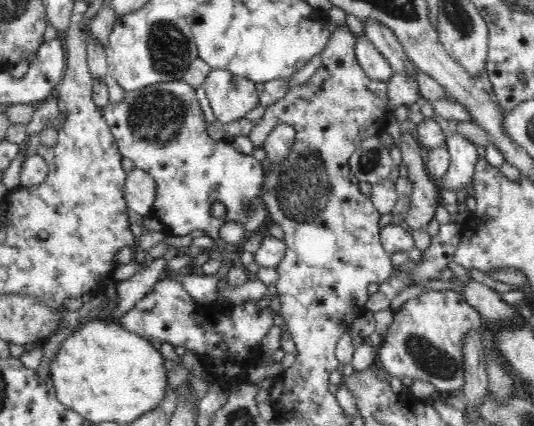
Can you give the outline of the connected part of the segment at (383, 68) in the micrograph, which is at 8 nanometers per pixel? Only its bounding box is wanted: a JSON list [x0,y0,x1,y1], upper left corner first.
[355,35,394,83]

